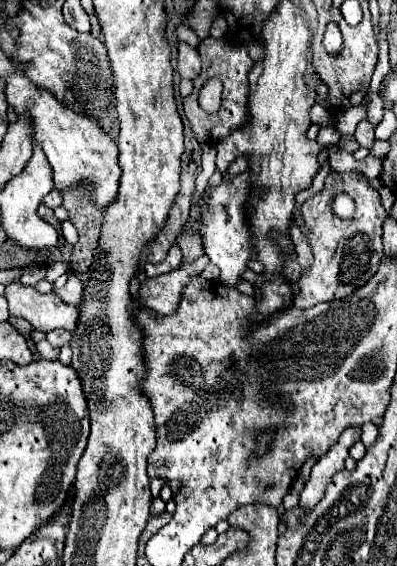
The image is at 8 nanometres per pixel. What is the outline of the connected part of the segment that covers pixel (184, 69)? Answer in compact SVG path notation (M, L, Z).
M179 41L179 51L177 51L177 71L183 79L195 79L201 73L201 57L197 49L189 47L187 43Z

